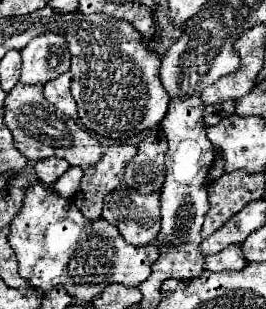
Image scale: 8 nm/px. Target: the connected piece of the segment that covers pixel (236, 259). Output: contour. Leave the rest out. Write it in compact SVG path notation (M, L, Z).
M229 245L221 253L205 257L205 267L211 269L211 271L215 271L215 273L227 271L227 269L241 269L245 263L247 261L245 261L239 245Z

